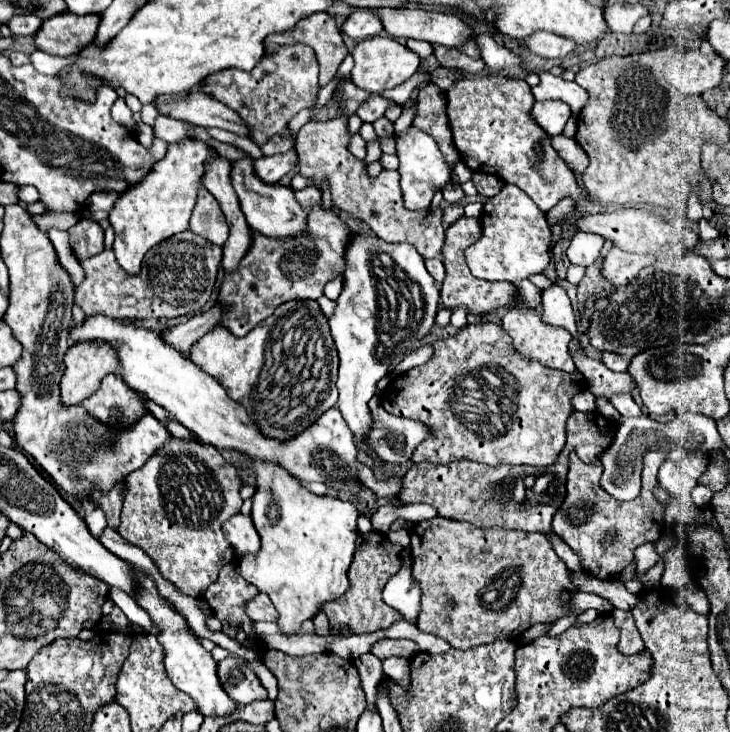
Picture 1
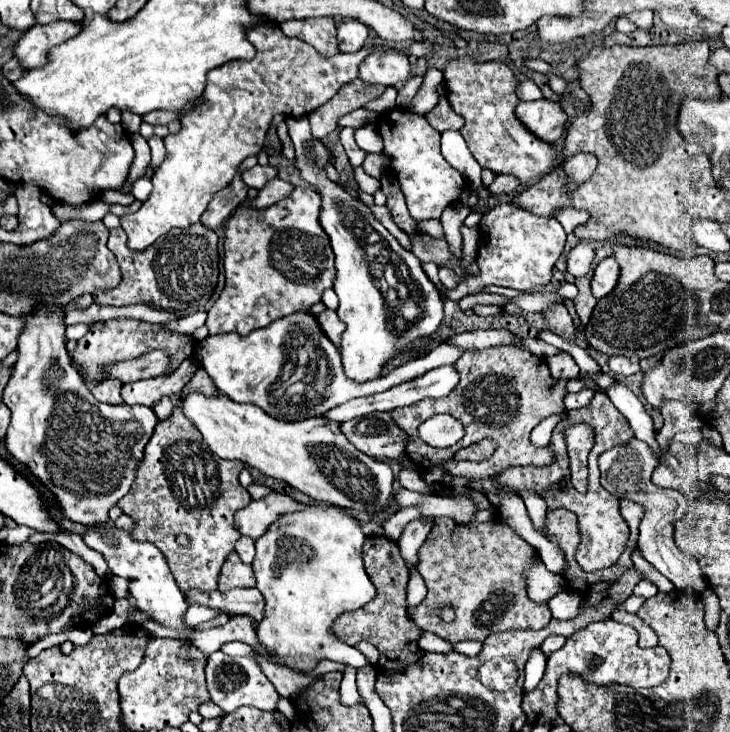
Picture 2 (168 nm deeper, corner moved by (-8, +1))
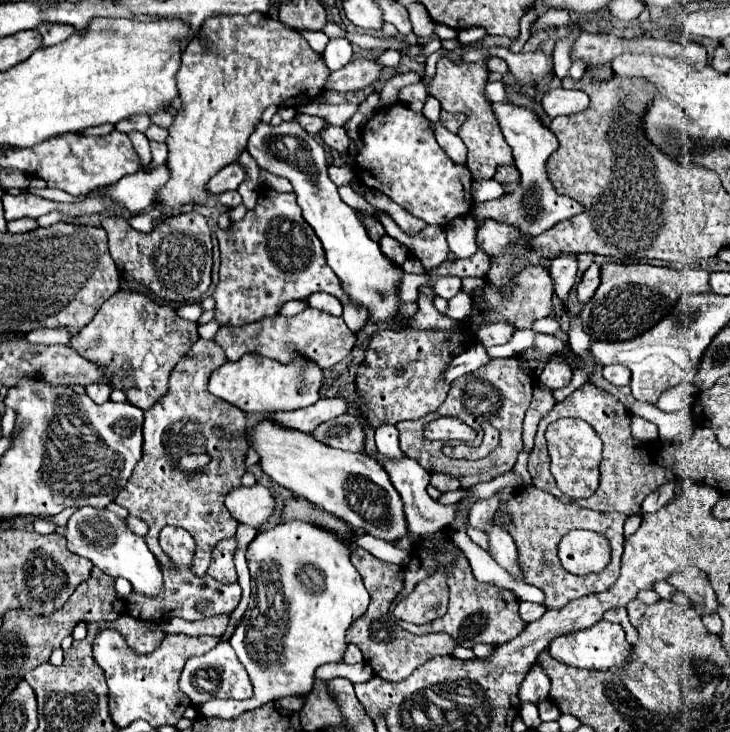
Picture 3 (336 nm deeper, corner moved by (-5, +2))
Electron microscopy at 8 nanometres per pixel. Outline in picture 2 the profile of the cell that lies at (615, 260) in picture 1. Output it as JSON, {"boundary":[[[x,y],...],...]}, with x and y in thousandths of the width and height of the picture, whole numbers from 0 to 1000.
{"boundary":[[[832,351],[826,354],[812,376],[810,384],[810,398],[818,408],[829,406],[832,400],[837,400],[837,395],[842,395],[842,384],[848,381],[848,359],[842,357],[842,351]]]}

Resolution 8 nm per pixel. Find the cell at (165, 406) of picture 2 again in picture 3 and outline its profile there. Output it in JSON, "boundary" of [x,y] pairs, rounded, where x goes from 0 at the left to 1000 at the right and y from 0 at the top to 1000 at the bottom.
{"boundary":[[[162,396],[137,418],[132,432],[96,462],[96,473],[118,492],[137,497],[147,514],[145,523],[167,533],[181,555],[203,560],[227,538],[236,503],[271,464],[268,448],[268,440],[249,437],[236,418],[219,418],[192,399]]]}

